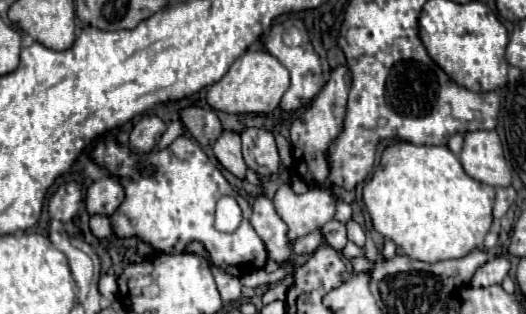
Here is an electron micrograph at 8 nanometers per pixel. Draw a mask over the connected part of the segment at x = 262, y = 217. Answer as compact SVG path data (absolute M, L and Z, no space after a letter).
M260 195L254 199L252 205L252 227L256 229L256 233L260 235L260 239L266 245L268 257L276 263L284 263L290 259L292 253L292 245L286 237L286 223L278 217L272 199Z

